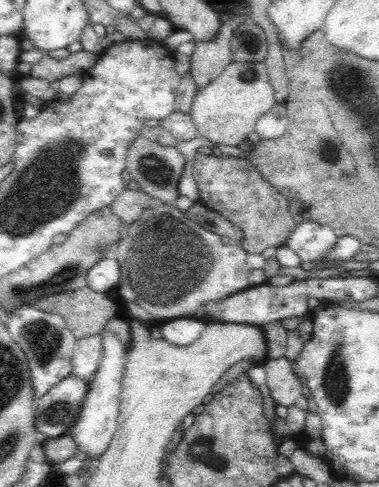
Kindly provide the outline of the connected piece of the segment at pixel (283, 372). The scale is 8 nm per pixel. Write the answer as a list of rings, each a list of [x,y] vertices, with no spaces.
[[[288,358],[268,360],[263,364],[267,374],[266,385],[276,405],[294,405],[301,393],[301,383],[298,375],[292,369]]]

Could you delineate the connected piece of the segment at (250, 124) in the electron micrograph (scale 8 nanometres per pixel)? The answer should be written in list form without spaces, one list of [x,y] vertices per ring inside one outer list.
[[[231,61],[220,76],[205,88],[197,90],[190,114],[200,137],[212,143],[238,147],[255,132],[258,120],[274,108],[275,91],[263,62]]]

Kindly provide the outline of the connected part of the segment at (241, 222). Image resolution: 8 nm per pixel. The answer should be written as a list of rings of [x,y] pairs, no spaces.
[[[197,152],[193,159],[192,174],[198,185],[198,200],[242,229],[244,238],[237,244],[246,254],[261,254],[268,247],[282,246],[296,228],[295,216],[289,214],[288,199],[270,186],[247,160]]]

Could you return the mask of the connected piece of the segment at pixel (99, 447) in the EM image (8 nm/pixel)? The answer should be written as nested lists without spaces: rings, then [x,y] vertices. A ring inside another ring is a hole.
[[[106,325],[102,328],[102,332],[98,332],[98,335],[102,335],[100,339],[102,339],[103,356],[92,380],[88,382],[88,392],[84,396],[79,415],[67,432],[77,444],[78,455],[81,455],[82,458],[88,456],[91,460],[100,458],[108,450],[108,446],[112,442],[112,436],[116,432],[122,369],[126,358],[128,358],[126,345],[112,331],[109,331]]]

